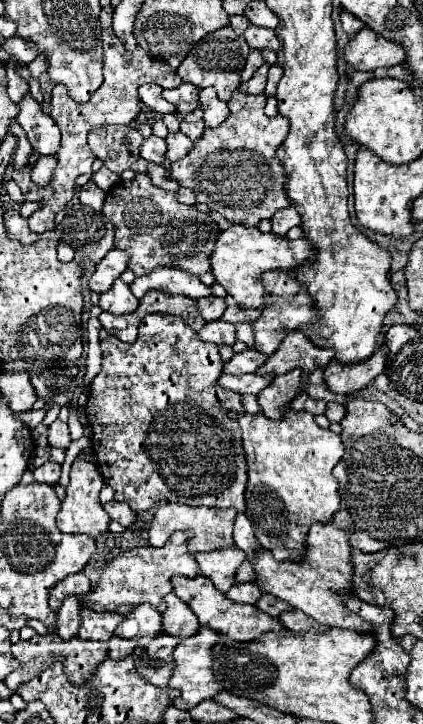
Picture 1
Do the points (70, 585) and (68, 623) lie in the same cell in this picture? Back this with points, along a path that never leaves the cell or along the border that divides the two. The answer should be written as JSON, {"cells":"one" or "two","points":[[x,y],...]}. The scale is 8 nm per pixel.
{"cells":"two","points":[[55,611],[58,611],[61,608],[62,602],[66,599],[66,596],[74,595],[75,597],[77,597]]}

